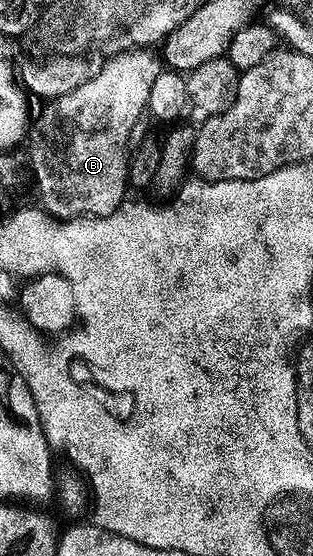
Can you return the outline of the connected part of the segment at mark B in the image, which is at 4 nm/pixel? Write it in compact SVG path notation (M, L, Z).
M138 49L116 55L91 81L50 102L38 119L36 116L27 143L27 167L32 182L37 182L40 206L54 219L102 219L126 202L131 129L142 122L151 84L163 69L162 60L153 53Z

